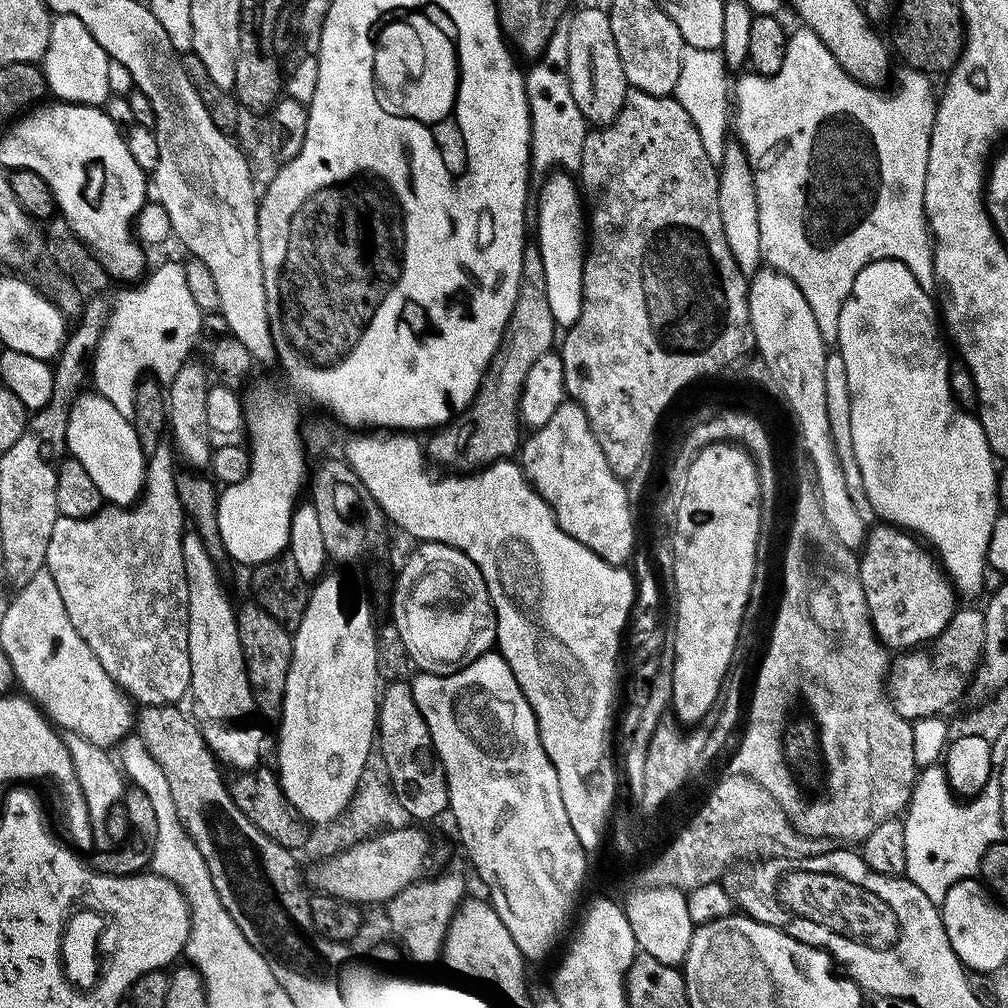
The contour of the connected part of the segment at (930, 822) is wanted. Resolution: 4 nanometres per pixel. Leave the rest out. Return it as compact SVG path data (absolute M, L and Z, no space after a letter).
M933 766L923 769L916 777L916 784L912 787L912 797L902 819L906 830L904 876L914 886L918 886L918 890L922 890L922 894L926 894L930 902L939 906L944 903L946 890L950 890L950 886L954 886L959 880L975 877L979 873L982 854L986 854L991 844L1001 839L999 775L992 775L977 796L963 800L958 798L952 785L948 783L948 773L943 767Z

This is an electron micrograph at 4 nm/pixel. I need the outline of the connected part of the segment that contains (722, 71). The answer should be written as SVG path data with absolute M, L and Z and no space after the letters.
M685 47L682 54L682 70L678 74L678 86L674 93L674 99L690 114L690 122L698 130L702 138L702 146L706 146L706 154L717 162L724 159L726 143L724 144L724 131L728 128L728 75L729 69L724 63L724 54L719 50L698 50L697 48Z

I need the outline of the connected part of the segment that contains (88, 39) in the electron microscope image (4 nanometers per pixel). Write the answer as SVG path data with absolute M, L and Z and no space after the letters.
M58 14L53 17L50 42L42 61L44 80L49 93L63 103L88 104L92 107L105 105L111 92L107 83L110 58L98 45L85 23L74 15Z

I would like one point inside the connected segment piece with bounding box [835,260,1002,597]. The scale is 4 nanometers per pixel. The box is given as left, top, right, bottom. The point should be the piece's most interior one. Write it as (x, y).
(926, 463)

